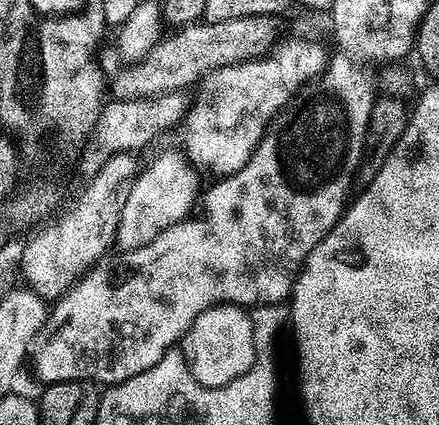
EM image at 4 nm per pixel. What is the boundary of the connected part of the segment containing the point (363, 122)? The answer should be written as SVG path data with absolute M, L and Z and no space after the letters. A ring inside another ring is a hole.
M339 59L330 64L329 70L322 76L321 84L323 83L323 87L315 87L319 85L311 85L306 89L299 92L298 95L295 96L294 99L291 100L290 103L287 104L286 107L283 108L282 111L279 112L278 115L275 116L271 121L270 127L267 128L266 133L263 135L263 139L257 145L257 149L254 153L249 157L249 161L246 163L240 171L234 171L231 175L220 178L217 183L213 184L211 188L206 188L205 194L201 199L201 211L203 207L203 211L207 215L203 215L200 219L195 219L196 217L188 217L183 220L182 223L178 223L177 225L173 225L169 229L165 229L156 237L153 241L149 241L149 245L145 245L141 249L133 249L132 251L125 251L119 254L116 254L116 259L108 258L106 261L100 261L95 264L91 270L83 276L82 279L79 280L78 283L75 284L74 287L71 288L70 291L67 292L66 295L62 296L50 308L49 314L47 316L47 320L43 322L43 328L39 331L38 335L35 337L35 341L33 344L33 359L35 355L35 375L40 379L40 384L46 385L48 383L64 383L65 381L77 381L78 379L82 379L84 381L94 381L99 385L118 385L123 383L129 377L137 377L137 373L145 373L145 369L153 369L153 365L157 365L159 362L163 360L164 355L167 354L168 351L172 350L177 344L182 340L187 334L187 331L194 323L194 319L201 313L205 313L206 310L209 310L211 307L215 307L219 304L238 304L240 307L244 309L254 308L256 305L260 304L269 304L269 303L278 303L282 304L284 301L290 300L291 293L295 289L295 280L299 277L299 272L303 270L304 263L307 262L307 258L309 257L309 253L314 247L317 246L320 241L323 240L327 234L333 229L333 225L336 221L338 221L340 215L343 214L345 208L349 203L349 196L352 194L351 187L353 188L353 184L355 183L355 173L359 170L359 164L363 162L365 158L365 150L363 151L363 142L366 144L369 139L369 113L371 112L371 106L375 104L377 95L373 90L371 92L371 87L367 83L343 83L343 78L347 75L347 70L351 67L351 63L347 59Z

